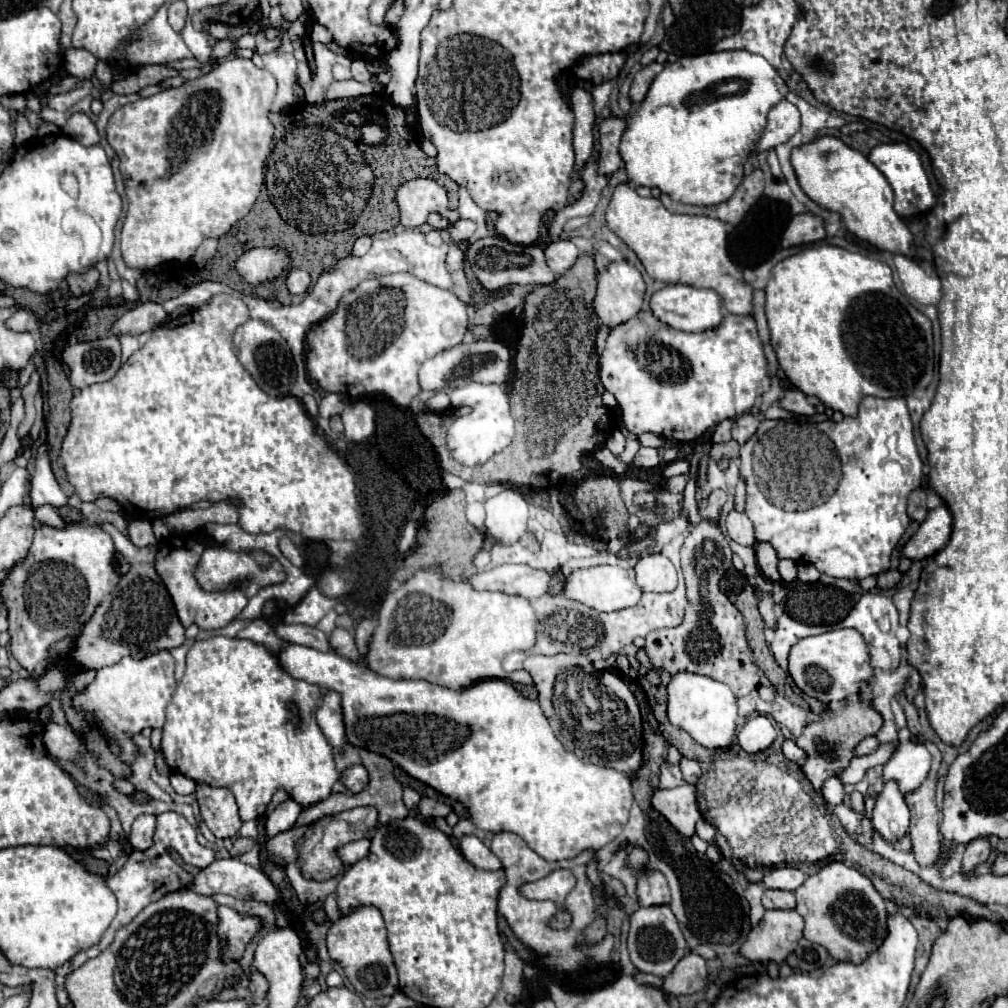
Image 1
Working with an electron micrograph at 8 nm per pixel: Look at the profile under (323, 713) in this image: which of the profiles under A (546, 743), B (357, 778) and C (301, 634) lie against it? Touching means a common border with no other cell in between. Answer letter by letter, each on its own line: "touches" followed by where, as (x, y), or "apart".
A: touches (341, 712)
B: apart
C: apart

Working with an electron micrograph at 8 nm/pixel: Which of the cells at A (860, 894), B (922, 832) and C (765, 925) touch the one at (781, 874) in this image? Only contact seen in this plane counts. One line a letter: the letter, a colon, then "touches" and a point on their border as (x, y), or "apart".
A: touches (802, 883)
B: apart
C: apart

